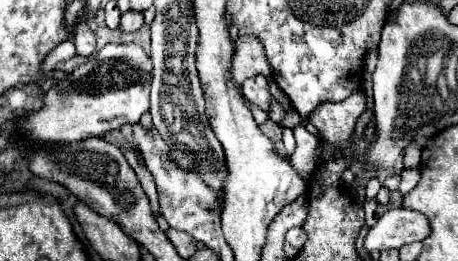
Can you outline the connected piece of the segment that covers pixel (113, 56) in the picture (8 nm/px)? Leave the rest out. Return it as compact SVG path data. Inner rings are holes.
M107 44L87 64L57 82L45 94L45 106L39 112L17 122L21 134L31 142L79 142L89 136L103 136L123 124L137 124L149 112L151 72L151 58L139 44Z

